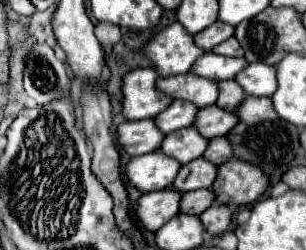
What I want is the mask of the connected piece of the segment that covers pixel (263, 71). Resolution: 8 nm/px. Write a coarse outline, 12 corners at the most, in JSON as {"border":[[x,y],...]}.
{"border":[[249,63],[235,81],[247,95],[273,95],[275,67]]}

